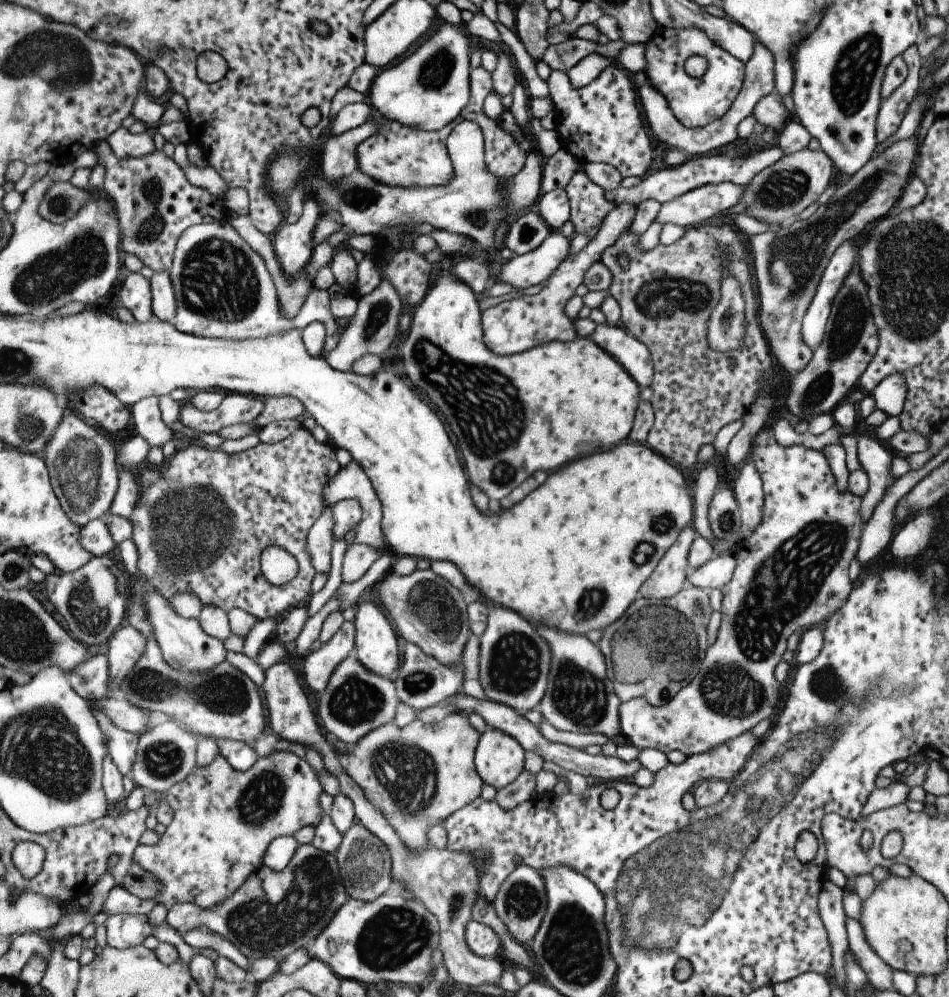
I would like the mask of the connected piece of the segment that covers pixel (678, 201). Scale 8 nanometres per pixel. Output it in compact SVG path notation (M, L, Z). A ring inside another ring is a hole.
M721 182L717 186L707 184L665 202L653 222L677 224L685 230L697 228L701 224L709 224L711 216L739 204L741 194L743 188L733 182Z

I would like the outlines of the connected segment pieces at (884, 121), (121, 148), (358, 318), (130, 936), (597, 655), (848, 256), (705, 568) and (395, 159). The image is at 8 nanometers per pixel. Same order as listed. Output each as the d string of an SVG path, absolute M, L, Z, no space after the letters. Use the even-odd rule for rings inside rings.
M913 44L901 56L907 62L909 74L907 74L905 82L891 96L887 96L879 106L877 120L875 120L875 140L879 144L887 142L897 132L905 112L909 110L909 104L913 102L913 98L917 96L917 92L921 88L919 72L921 72L921 66L923 66L923 58L919 56L917 46Z
M121 128L117 130L109 140L107 140L113 148L113 152L125 160L125 158L143 158L143 156L149 156L155 150L155 142L153 142L153 136L149 134L131 134L127 128Z
M383 280L383 284L373 294L359 298L359 310L353 316L351 326L343 332L341 342L335 344L337 348L327 356L327 362L335 370L351 374L355 372L355 362L359 362L363 356L379 356L387 352L399 334L399 318L405 312L401 304L403 298L389 280Z
M119 914L119 916L111 916L107 920L107 944L115 946L119 950L127 950L127 948L135 948L135 946L143 946L143 942L149 936L155 936L161 944L173 944L179 948L181 954L181 962L191 964L191 960L197 956L197 948L191 946L185 940L179 940L175 934L175 928L169 924L163 926L153 926L153 922L149 920L149 916L139 916L139 914Z
M539 628L541 636L549 640L553 650L553 672L549 680L549 694L545 696L539 712L545 714L547 722L551 722L559 732L571 734L605 734L607 738L615 738L621 728L621 718L617 714L619 698L615 690L611 690L613 682L609 678L607 660L603 660L603 652L599 646L591 644L585 636L573 636L551 628Z
M847 240L831 256L831 260L821 276L821 282L817 286L817 292L815 292L815 296L807 308L807 314L803 318L801 334L803 334L805 344L811 350L817 350L817 346L821 344L823 330L825 330L825 324L831 314L831 306L837 298L839 288L843 286L845 278L849 276L849 272L853 270L855 264L857 264L857 252L853 246L853 240Z
M725 552L721 556L713 556L709 562L705 562L703 566L699 566L697 570L689 570L687 572L687 582L703 588L703 590L713 590L713 588L723 588L727 582L731 582L733 570L735 570L735 558L733 552Z
M483 64L471 72L473 82L473 98L459 120L451 122L443 130L427 132L409 128L401 122L389 122L387 118L373 114L373 120L379 124L379 132L375 132L369 140L359 146L359 170L373 176L377 182L393 188L439 188L447 186L455 180L455 160L449 154L449 136L457 130L459 122L477 122L485 132L485 150L487 150L487 166L489 172L499 178L515 178L525 170L527 152L515 142L515 138L501 126L499 120L493 120L485 114L485 100L495 92L493 72L489 72Z

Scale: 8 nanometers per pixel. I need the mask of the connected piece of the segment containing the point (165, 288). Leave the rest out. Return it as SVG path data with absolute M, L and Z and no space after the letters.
M161 272L151 278L153 284L153 312L165 322L175 324L177 320L177 290L171 272Z

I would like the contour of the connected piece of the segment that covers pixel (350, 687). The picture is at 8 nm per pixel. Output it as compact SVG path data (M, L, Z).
M351 656L335 670L329 688L325 690L325 694L321 694L319 716L323 718L323 730L331 738L355 746L373 730L379 730L381 726L393 722L399 702L401 698L395 680L377 676L361 660Z

